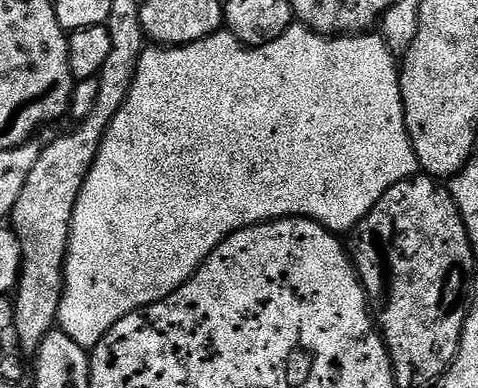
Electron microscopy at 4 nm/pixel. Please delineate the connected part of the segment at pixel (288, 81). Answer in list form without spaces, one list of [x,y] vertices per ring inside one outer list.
[[[293,23],[293,25],[291,25],[291,27],[278,39],[274,39],[265,45],[258,45],[255,47],[244,45],[230,32],[221,31],[214,35],[210,35],[206,39],[202,39],[198,43],[173,45],[171,47],[145,48],[142,59],[138,63],[138,75],[134,79],[134,87],[130,87],[130,95],[126,99],[126,103],[118,111],[118,115],[114,115],[110,127],[104,132],[102,147],[92,164],[92,170],[88,172],[86,183],[80,189],[78,203],[76,204],[74,215],[72,216],[72,236],[68,239],[68,259],[64,267],[64,294],[60,300],[58,328],[66,335],[70,335],[70,339],[74,339],[74,343],[78,343],[83,349],[89,351],[95,349],[96,344],[108,334],[110,327],[114,327],[114,323],[118,323],[118,319],[130,315],[136,309],[144,309],[148,305],[158,303],[162,299],[166,299],[170,296],[174,291],[178,291],[178,287],[182,287],[182,283],[186,283],[198,270],[200,270],[204,260],[206,260],[206,258],[208,258],[231,233],[237,233],[243,229],[248,229],[251,225],[259,225],[265,221],[283,221],[286,217],[305,217],[311,221],[317,221],[322,227],[326,227],[330,232],[337,235],[345,235],[344,233],[351,234],[356,226],[360,224],[360,221],[366,219],[366,215],[370,215],[370,211],[378,203],[378,199],[382,199],[382,195],[386,195],[386,191],[390,191],[390,187],[394,187],[406,179],[417,176],[417,174],[421,172],[420,160],[414,151],[412,140],[408,134],[408,128],[406,127],[404,96],[402,95],[402,87],[400,86],[400,70],[401,66],[398,64],[397,54],[393,53],[392,49],[384,42],[383,36],[373,35],[371,32],[367,32],[359,35],[345,35],[342,37],[323,37],[321,33],[315,33],[313,29],[307,29],[306,26],[299,23]]]

